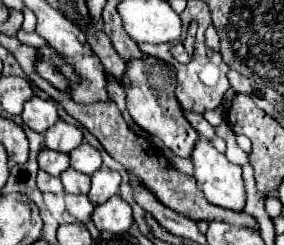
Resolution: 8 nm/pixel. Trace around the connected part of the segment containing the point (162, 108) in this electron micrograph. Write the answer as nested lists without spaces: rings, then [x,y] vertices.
[[[144,57],[142,61],[132,59],[126,65],[128,65],[128,71],[122,79],[122,87],[126,89],[128,113],[134,119],[134,123],[140,125],[146,133],[158,137],[174,155],[190,159],[192,149],[200,135],[184,119],[182,109],[176,101],[176,95],[174,95],[176,73],[174,73],[174,69],[170,69],[164,61],[160,61],[156,57]]]

